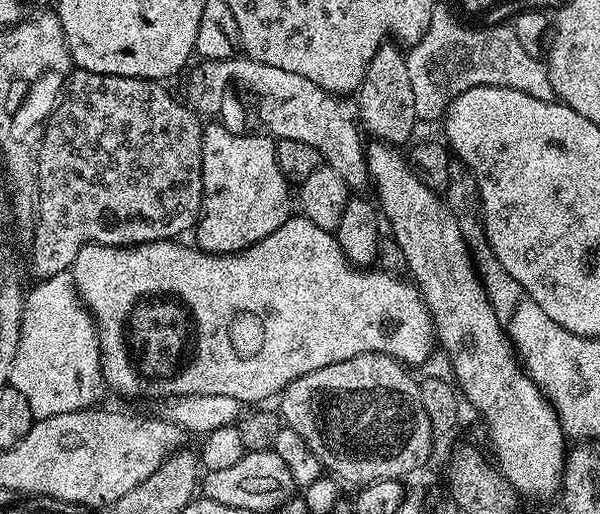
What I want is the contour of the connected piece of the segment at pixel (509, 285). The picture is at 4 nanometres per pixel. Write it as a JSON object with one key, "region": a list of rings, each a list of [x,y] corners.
{"region":[[[459,160],[449,163],[449,187],[443,192],[443,197],[449,206],[449,211],[457,218],[459,228],[465,237],[465,243],[469,245],[469,252],[473,255],[473,261],[477,268],[477,277],[481,279],[485,295],[489,298],[495,316],[502,320],[509,319],[515,312],[515,308],[519,308],[523,291],[519,280],[515,280],[515,276],[511,276],[511,272],[507,272],[507,268],[503,268],[503,264],[499,264],[499,260],[487,240],[485,227],[479,213],[477,177]]]}

